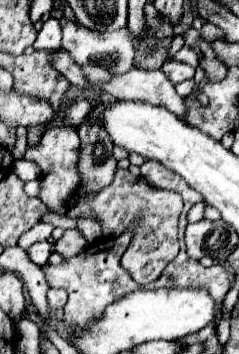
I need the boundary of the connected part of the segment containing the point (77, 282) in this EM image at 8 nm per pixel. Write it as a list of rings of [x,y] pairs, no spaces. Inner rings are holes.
[[[133,226],[127,228],[123,234],[119,234],[117,238],[99,238],[97,242],[89,244],[87,250],[83,250],[81,254],[67,258],[61,266],[45,264],[45,274],[49,274],[49,284],[53,288],[63,288],[69,294],[63,322],[71,330],[85,330],[89,322],[101,318],[103,310],[109,304],[121,300],[121,296],[127,296],[129,292],[139,290],[139,284],[131,278],[131,274],[119,262],[131,238],[133,238]]]

